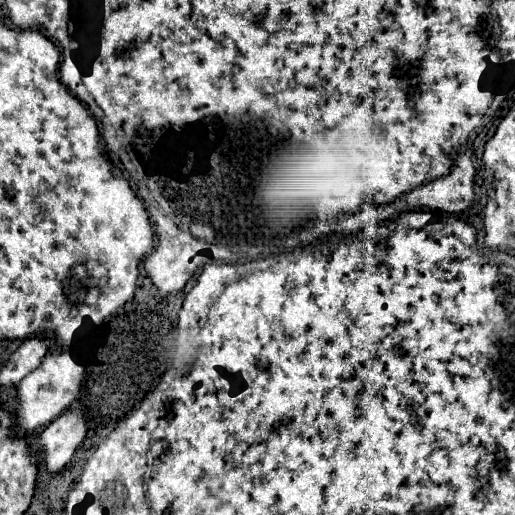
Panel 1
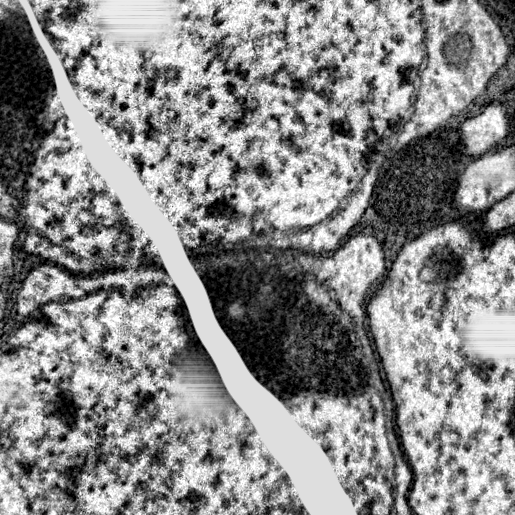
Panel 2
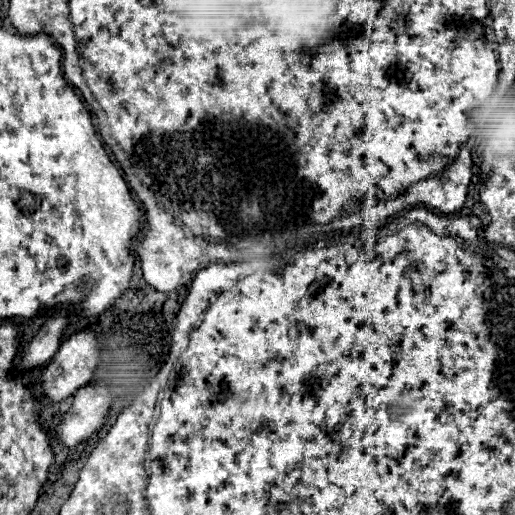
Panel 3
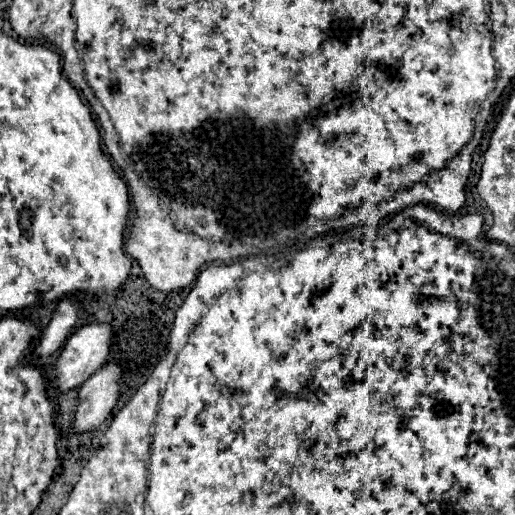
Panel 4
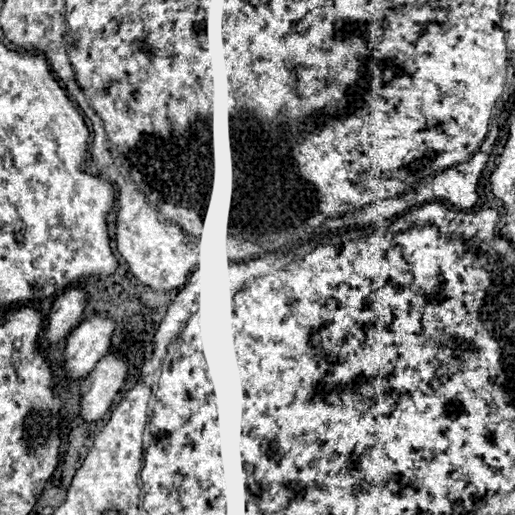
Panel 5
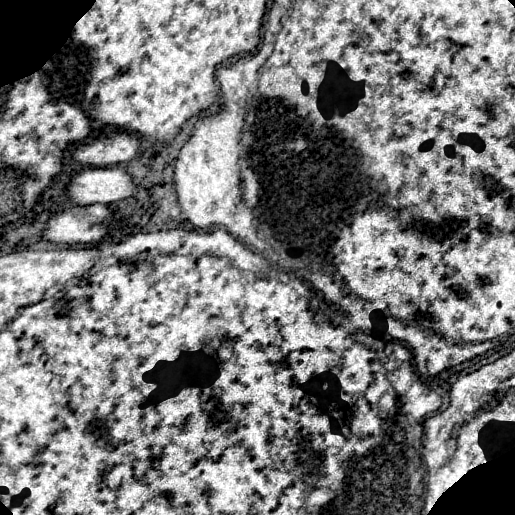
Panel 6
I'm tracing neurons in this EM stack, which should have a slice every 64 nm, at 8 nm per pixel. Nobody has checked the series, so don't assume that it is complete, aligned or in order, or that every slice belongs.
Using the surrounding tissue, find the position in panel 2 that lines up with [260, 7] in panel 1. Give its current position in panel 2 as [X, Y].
[187, 507]

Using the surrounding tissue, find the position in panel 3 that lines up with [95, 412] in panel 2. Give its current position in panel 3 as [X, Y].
[374, 76]

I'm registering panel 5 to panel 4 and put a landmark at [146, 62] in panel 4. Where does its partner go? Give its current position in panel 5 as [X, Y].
[136, 63]

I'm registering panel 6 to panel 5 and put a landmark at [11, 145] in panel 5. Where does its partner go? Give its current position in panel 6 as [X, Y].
[194, 3]

